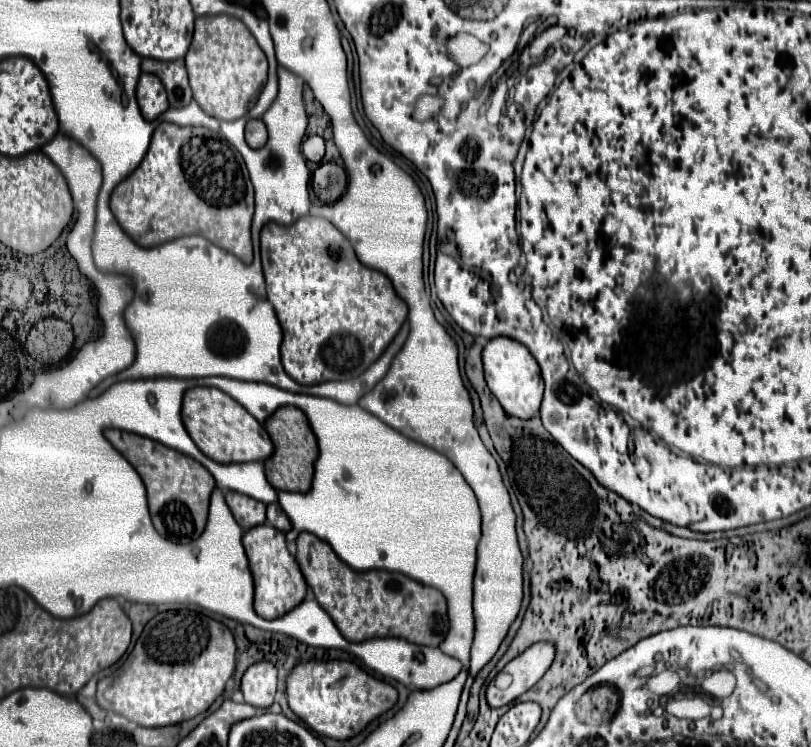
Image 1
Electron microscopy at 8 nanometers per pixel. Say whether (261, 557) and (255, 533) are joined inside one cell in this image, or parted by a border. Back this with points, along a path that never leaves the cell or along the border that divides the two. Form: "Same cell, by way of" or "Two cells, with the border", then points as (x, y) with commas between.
Same cell, by way of (260, 545)

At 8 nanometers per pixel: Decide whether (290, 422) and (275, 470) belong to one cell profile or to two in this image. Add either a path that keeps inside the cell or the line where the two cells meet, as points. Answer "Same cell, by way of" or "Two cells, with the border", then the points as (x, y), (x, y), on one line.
Same cell, by way of (282, 446)

